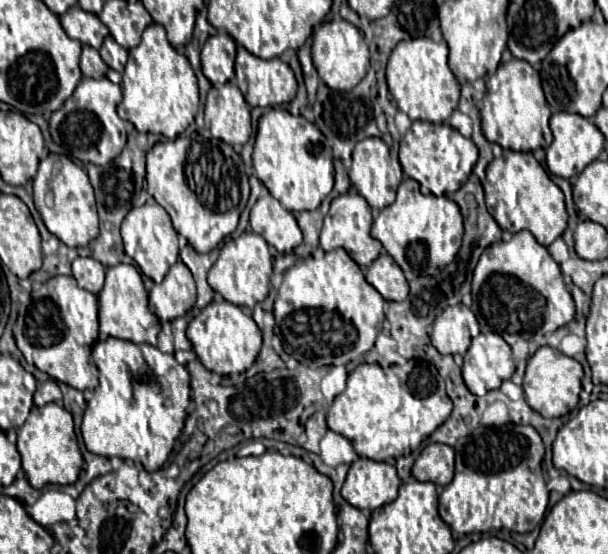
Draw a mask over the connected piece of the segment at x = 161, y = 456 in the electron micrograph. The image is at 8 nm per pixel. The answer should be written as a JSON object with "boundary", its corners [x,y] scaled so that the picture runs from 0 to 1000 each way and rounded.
{"boundary":[[[173,610],[153,625],[153,650],[161,668],[163,697],[153,708],[153,718],[143,726],[137,747],[133,783],[143,812],[153,819],[183,827],[202,827],[235,838],[238,848],[262,848],[285,816],[288,798],[301,783],[308,733],[314,722],[311,671],[298,661],[285,639],[271,639],[245,621],[212,621],[196,610]]]}

